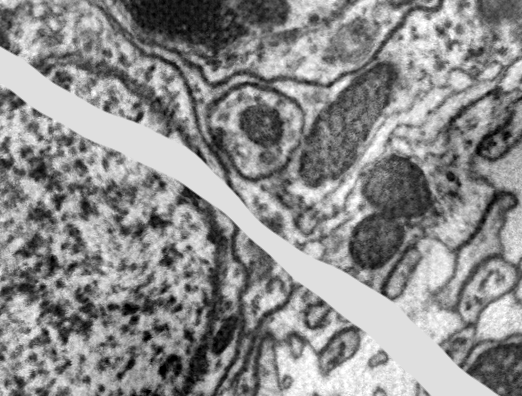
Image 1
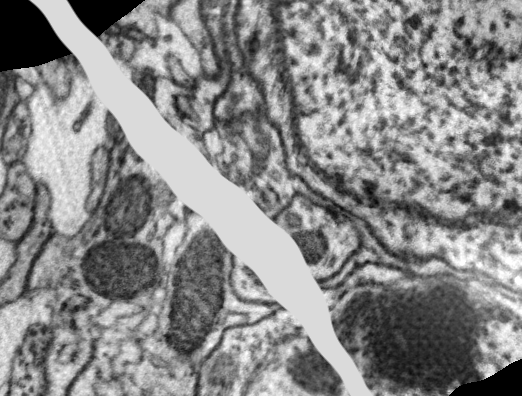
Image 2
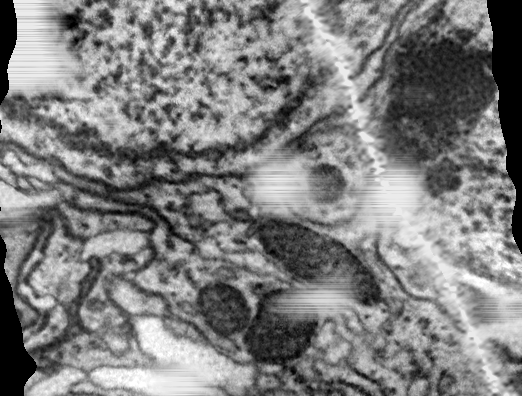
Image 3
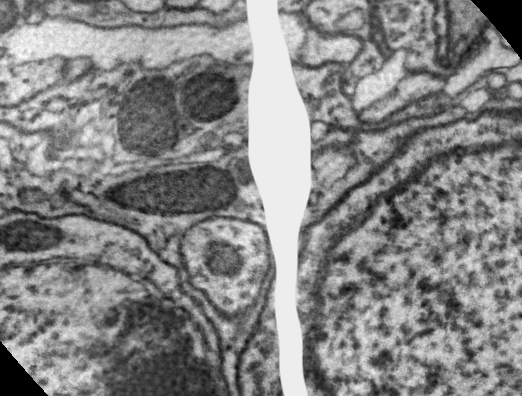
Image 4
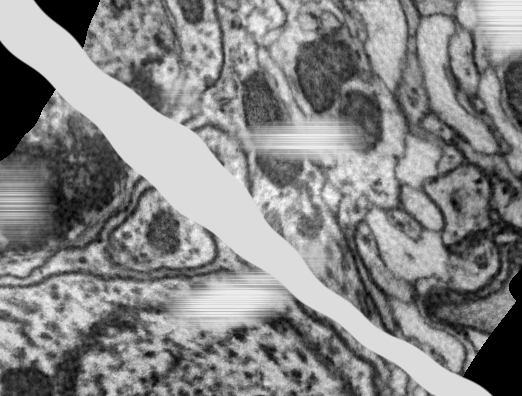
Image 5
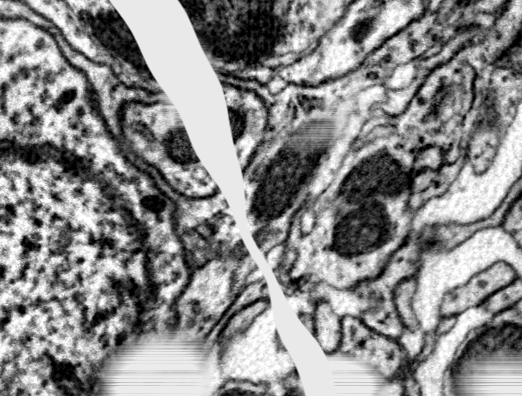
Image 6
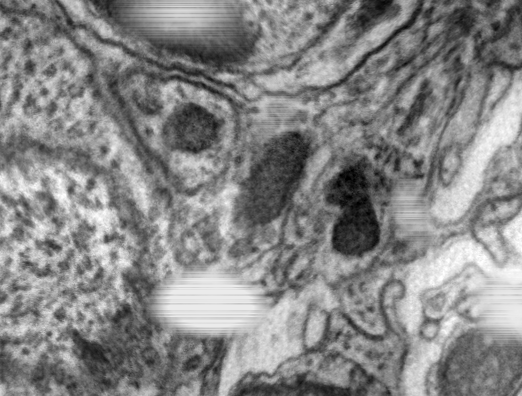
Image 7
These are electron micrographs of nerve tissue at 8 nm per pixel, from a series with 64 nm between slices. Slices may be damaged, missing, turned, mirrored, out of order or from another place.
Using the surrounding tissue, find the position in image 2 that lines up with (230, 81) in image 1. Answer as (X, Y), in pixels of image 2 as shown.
(341, 274)

